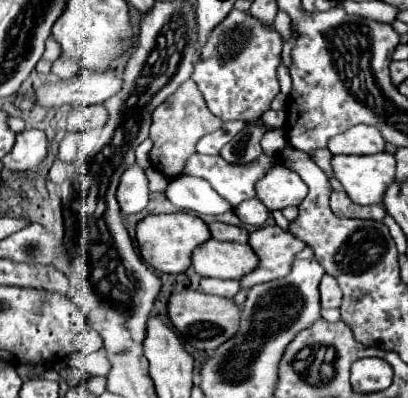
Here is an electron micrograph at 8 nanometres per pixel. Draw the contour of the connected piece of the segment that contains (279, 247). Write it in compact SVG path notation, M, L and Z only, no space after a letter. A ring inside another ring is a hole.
M266 225L252 231L248 235L248 245L258 255L258 269L240 279L240 285L246 291L258 283L286 277L290 273L294 255L306 247L304 241L292 237L276 225Z

